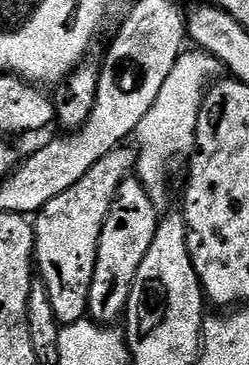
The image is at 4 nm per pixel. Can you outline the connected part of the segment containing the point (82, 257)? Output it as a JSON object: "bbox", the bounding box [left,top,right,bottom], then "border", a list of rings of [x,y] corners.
{"bbox":[34,144,135,324],"border":[[[123,144],[118,149],[108,152],[104,160],[92,164],[92,168],[68,192],[56,196],[43,210],[38,211],[34,227],[34,256],[36,270],[42,273],[41,285],[46,287],[48,300],[52,304],[52,312],[58,317],[59,323],[69,324],[81,322],[88,314],[88,296],[94,284],[94,269],[100,244],[100,232],[104,228],[104,220],[112,208],[114,198],[118,194],[120,184],[125,178],[135,173],[135,151]]]}

